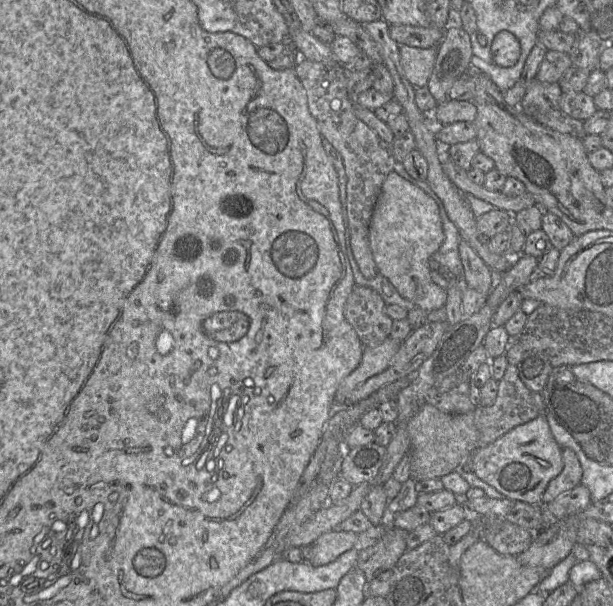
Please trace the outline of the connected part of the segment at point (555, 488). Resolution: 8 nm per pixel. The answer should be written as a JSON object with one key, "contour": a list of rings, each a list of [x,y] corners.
{"contour":[[[562,448],[563,469],[552,479],[546,487],[541,500],[541,505],[546,506],[561,494],[581,484],[582,467],[573,450]]]}

